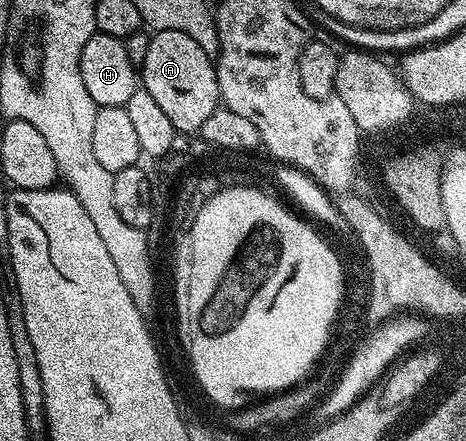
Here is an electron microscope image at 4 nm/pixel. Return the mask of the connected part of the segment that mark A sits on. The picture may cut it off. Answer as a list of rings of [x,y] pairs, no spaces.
[[[176,29],[154,31],[150,35],[148,54],[140,64],[140,87],[160,104],[160,110],[180,133],[201,132],[204,121],[208,121],[220,106],[215,60],[204,53],[188,33],[180,33]]]

